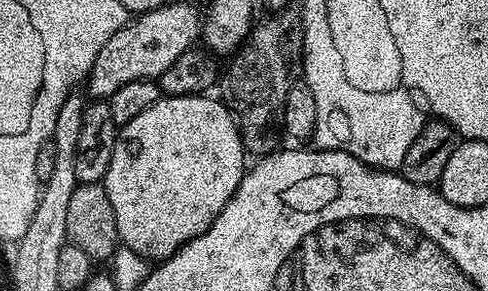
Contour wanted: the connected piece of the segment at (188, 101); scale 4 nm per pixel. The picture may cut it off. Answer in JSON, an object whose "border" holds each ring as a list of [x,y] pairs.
{"border":[[[210,94],[163,95],[162,99],[148,106],[148,110],[132,118],[132,122],[119,127],[104,187],[108,202],[112,202],[112,214],[116,214],[119,241],[148,261],[167,260],[189,240],[204,234],[204,230],[216,222],[216,214],[224,210],[228,198],[232,198],[248,171],[248,153],[242,147],[234,116],[221,99],[214,97],[213,100],[212,97]]]}

